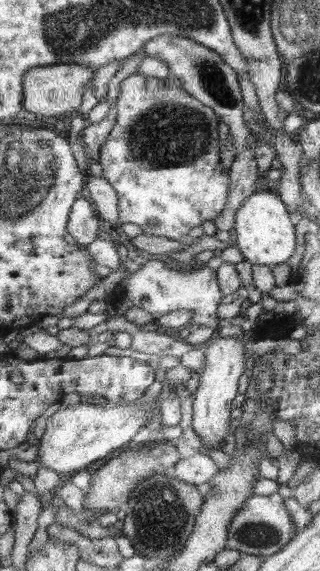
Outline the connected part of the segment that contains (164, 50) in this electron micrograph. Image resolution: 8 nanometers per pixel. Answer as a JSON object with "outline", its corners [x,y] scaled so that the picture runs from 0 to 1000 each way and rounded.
{"outline":[[[538,61],[478,67],[459,74],[447,89],[459,100],[497,100],[516,110],[528,110],[538,133],[563,140],[572,156],[606,166],[634,182],[656,186],[688,203],[688,210],[713,221],[716,233],[731,242],[741,271],[778,263],[778,238],[791,235],[791,228],[778,224],[778,217],[759,207],[772,189],[759,180],[747,128],[716,116],[697,100],[672,88],[616,75],[606,68]]]}

